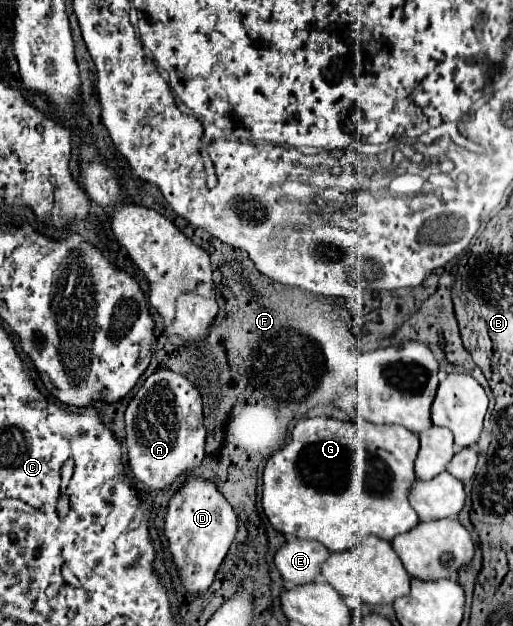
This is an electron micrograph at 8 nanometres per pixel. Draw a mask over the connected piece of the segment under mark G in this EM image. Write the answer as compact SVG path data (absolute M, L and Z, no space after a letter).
M334 418L300 420L292 430L292 442L278 450L264 468L262 506L270 524L280 534L292 534L304 540L318 540L330 552L354 548L366 536L378 536L392 542L394 536L418 526L418 514L410 508L408 496L414 486L414 460L418 456L418 436L402 426L378 426L376 438L364 442L354 422Z

